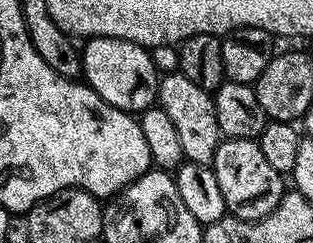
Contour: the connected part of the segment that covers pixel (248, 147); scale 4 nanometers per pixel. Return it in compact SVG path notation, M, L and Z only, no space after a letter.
M222 138L215 149L211 166L215 181L219 181L219 190L223 192L225 210L237 219L255 221L267 217L276 209L286 193L286 180L267 161L258 140Z

